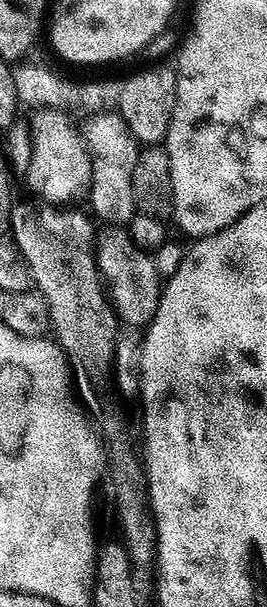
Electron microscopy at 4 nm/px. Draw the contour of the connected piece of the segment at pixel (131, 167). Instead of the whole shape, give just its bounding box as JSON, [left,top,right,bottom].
[80,111,139,226]

